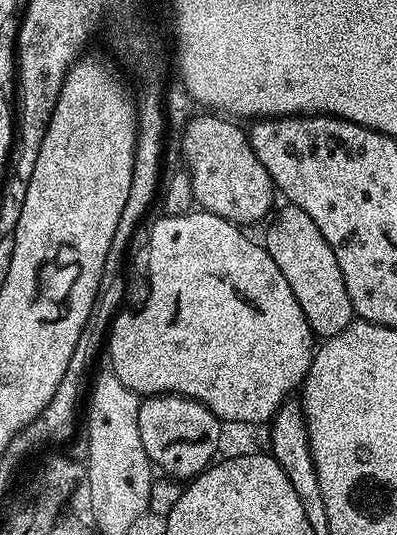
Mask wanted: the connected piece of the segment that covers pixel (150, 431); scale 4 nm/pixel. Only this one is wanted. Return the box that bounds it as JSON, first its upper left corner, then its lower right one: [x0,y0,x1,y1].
[137,393,224,479]

